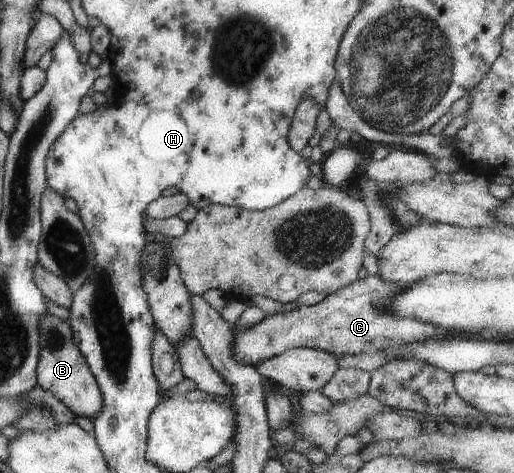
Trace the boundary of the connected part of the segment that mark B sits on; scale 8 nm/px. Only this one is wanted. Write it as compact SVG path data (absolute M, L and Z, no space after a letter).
M50 314L39 319L39 359L36 368L36 383L45 391L55 395L69 411L77 417L93 420L97 411L101 411L101 393L93 373L87 367L86 359L73 343L73 336L68 321Z

